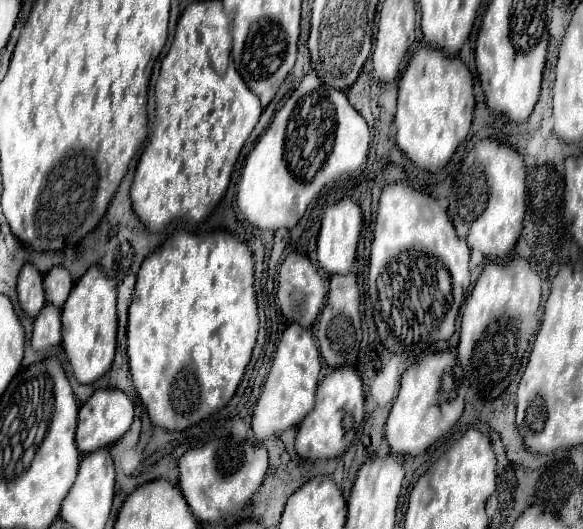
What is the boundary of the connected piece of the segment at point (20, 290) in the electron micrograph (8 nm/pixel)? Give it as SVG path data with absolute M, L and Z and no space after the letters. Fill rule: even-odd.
M33 264L23 266L17 282L17 296L23 312L29 318L37 318L37 314L45 306L45 294L43 294L43 274L35 270Z

